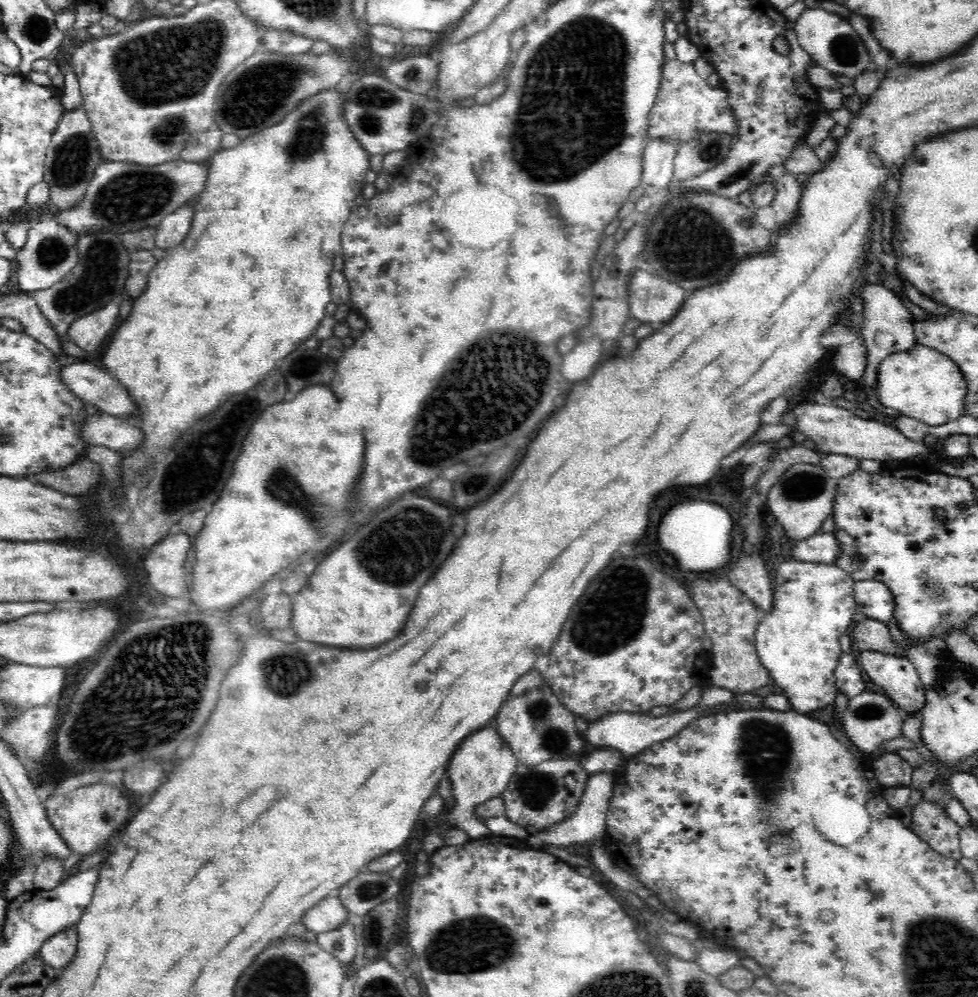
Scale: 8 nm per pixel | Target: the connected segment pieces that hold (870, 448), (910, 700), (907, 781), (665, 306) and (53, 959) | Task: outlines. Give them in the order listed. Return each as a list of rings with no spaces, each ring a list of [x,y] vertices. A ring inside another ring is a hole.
[[[805,403],[805,404],[803,404],[803,405],[798,405],[798,406],[797,406],[797,407],[796,407],[796,408],[794,408],[794,410],[793,410],[793,412],[794,412],[794,414],[795,414],[795,415],[796,415],[796,420],[797,420],[797,421],[796,421],[796,424],[795,424],[795,428],[797,428],[797,430],[799,430],[799,431],[800,431],[800,432],[801,432],[801,433],[802,433],[802,434],[805,434],[805,435],[806,435],[806,436],[807,436],[807,438],[808,438],[808,439],[810,439],[810,440],[812,440],[812,442],[815,442],[815,443],[816,443],[816,451],[817,451],[817,452],[819,452],[819,453],[820,453],[820,454],[821,454],[821,455],[829,455],[829,454],[846,454],[846,455],[848,455],[848,456],[853,456],[853,457],[854,457],[854,458],[858,458],[858,459],[862,459],[862,458],[867,458],[867,459],[868,459],[868,460],[880,460],[880,461],[881,461],[881,462],[882,462],[882,463],[883,463],[883,464],[884,464],[884,465],[885,465],[885,462],[886,462],[886,461],[888,461],[888,460],[890,460],[890,459],[892,459],[892,460],[902,460],[902,461],[903,461],[903,462],[904,462],[904,463],[907,463],[907,464],[911,464],[911,458],[912,458],[912,457],[913,457],[913,456],[918,456],[918,454],[921,454],[921,455],[922,455],[922,456],[923,456],[923,458],[924,458],[924,464],[926,464],[926,463],[927,463],[927,461],[926,461],[926,460],[925,460],[925,457],[924,457],[924,456],[925,456],[925,454],[926,454],[926,453],[928,453],[928,452],[930,452],[930,447],[928,447],[928,445],[926,445],[926,443],[924,443],[924,442],[923,442],[923,441],[912,441],[912,440],[911,440],[911,439],[909,439],[909,438],[908,438],[908,437],[906,437],[906,436],[905,436],[905,435],[904,435],[904,434],[902,434],[902,433],[900,433],[900,431],[899,431],[899,430],[898,430],[898,429],[897,429],[897,428],[894,428],[894,427],[893,427],[893,426],[890,426],[890,425],[886,425],[886,424],[885,424],[885,423],[882,423],[882,422],[879,422],[879,421],[876,421],[876,420],[875,420],[875,419],[868,419],[868,420],[866,420],[866,419],[864,419],[864,418],[860,418],[860,417],[859,417],[859,416],[856,416],[856,415],[855,415],[855,414],[854,414],[854,413],[852,413],[852,411],[851,411],[851,410],[848,410],[848,409],[846,409],[846,408],[843,408],[843,407],[840,407],[840,406],[837,406],[837,405],[832,405],[832,406],[827,406],[827,405],[826,405],[826,404],[819,404],[819,403]]]
[[[865,650],[859,659],[872,682],[884,688],[904,715],[921,712],[925,705],[925,689],[916,666],[907,656]]]
[[[896,751],[874,756],[869,768],[883,787],[907,788],[911,785],[913,768],[902,760]]]
[[[636,268],[634,280],[629,283],[629,313],[642,322],[666,322],[672,316],[676,316],[678,306],[682,306],[686,294],[680,286],[674,282],[668,282],[666,278],[659,275],[652,275],[642,268]]]
[[[66,928],[48,938],[39,950],[39,958],[61,972],[74,960],[78,946],[78,929]]]

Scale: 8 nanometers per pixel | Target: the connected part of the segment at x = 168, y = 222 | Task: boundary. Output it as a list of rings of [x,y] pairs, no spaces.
[[[193,202],[186,204],[163,218],[160,225],[156,226],[155,247],[170,250],[180,245],[190,232],[193,223],[195,211],[193,204]]]

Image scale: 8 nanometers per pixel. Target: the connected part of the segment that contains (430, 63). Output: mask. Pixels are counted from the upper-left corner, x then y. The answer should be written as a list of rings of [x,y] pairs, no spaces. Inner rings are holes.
[[[402,56],[394,62],[380,69],[388,82],[416,94],[426,94],[437,86],[439,63],[430,56]]]

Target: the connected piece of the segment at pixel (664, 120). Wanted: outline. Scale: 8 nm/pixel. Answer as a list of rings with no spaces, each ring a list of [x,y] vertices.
[[[671,60],[666,61],[661,68],[662,80],[659,86],[658,96],[654,103],[653,109],[648,115],[647,133],[650,139],[670,138],[678,141],[678,146],[685,142],[700,137],[705,132],[730,133],[734,136],[737,134],[736,117],[730,101],[728,101],[728,93],[722,86],[710,87],[704,79],[702,79],[693,68],[693,63],[685,63],[682,61]]]

